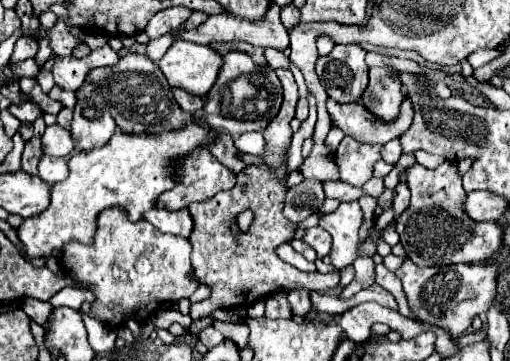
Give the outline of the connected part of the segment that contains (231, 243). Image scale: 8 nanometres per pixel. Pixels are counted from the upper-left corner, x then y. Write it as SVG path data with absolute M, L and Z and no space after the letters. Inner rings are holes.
M276 69L276 75L284 87L284 103L278 115L268 123L264 129L266 149L258 155L262 165L246 165L242 173L238 173L238 183L232 191L222 191L214 199L202 203L190 203L188 211L194 221L194 231L190 235L192 243L192 277L198 283L210 287L210 297L190 305L190 317L200 319L208 317L212 309L234 309L234 307L250 307L254 301L266 299L276 291L288 291L292 287L308 287L310 291L326 291L338 287L340 275L338 271L330 271L328 275L320 273L302 273L282 261L276 255L276 249L282 243L290 243L296 233L296 225L288 223L282 215L284 195L286 195L286 151L290 147L292 129L290 121L294 119L296 101L298 101L298 87L290 69ZM250 209L254 213L254 221L248 231L240 231L238 235L232 233L232 223L236 221L238 213Z

